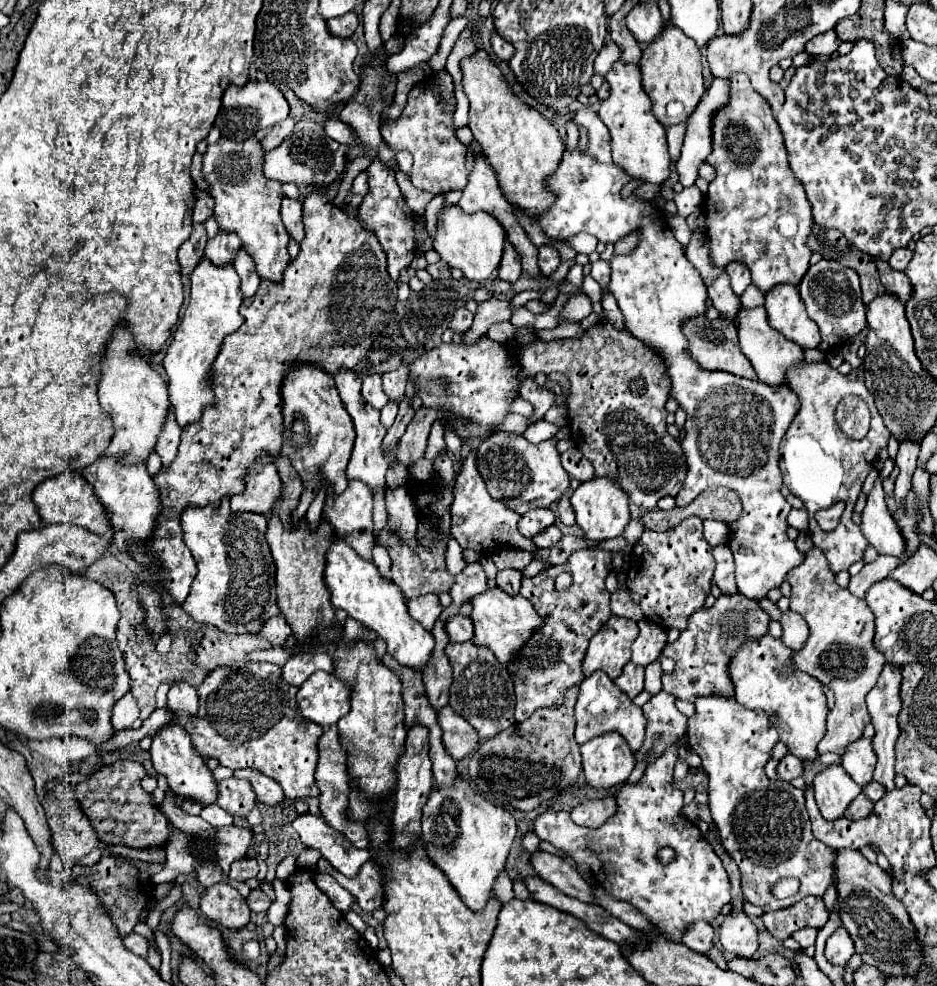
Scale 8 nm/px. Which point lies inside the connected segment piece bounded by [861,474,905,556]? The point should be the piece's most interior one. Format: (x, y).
(878, 527)

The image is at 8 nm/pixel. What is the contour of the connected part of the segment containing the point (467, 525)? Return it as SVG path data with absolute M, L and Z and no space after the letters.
M475 450L465 456L465 462L459 470L455 492L453 492L453 504L451 504L451 532L453 538L461 544L461 548L469 548L477 554L493 554L501 548L519 548L531 552L535 548L531 538L525 538L519 528L519 514L515 514L511 508L507 508L503 502L493 500L491 494L485 488L485 482L477 470L475 464Z

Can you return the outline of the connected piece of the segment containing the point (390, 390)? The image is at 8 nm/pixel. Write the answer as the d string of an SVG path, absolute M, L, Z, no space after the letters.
M401 366L399 370L395 372L389 372L389 374L383 374L383 388L385 388L385 394L393 400L401 400L403 398L403 392L405 392L405 386L407 386L407 376L409 376L409 366Z

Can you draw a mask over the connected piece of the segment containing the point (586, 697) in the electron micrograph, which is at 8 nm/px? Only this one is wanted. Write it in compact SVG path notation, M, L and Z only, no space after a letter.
M595 672L587 676L579 686L579 698L575 704L575 740L579 744L585 744L589 738L605 734L607 730L619 732L627 740L629 748L637 752L645 738L645 716L643 710L635 706L605 672Z

